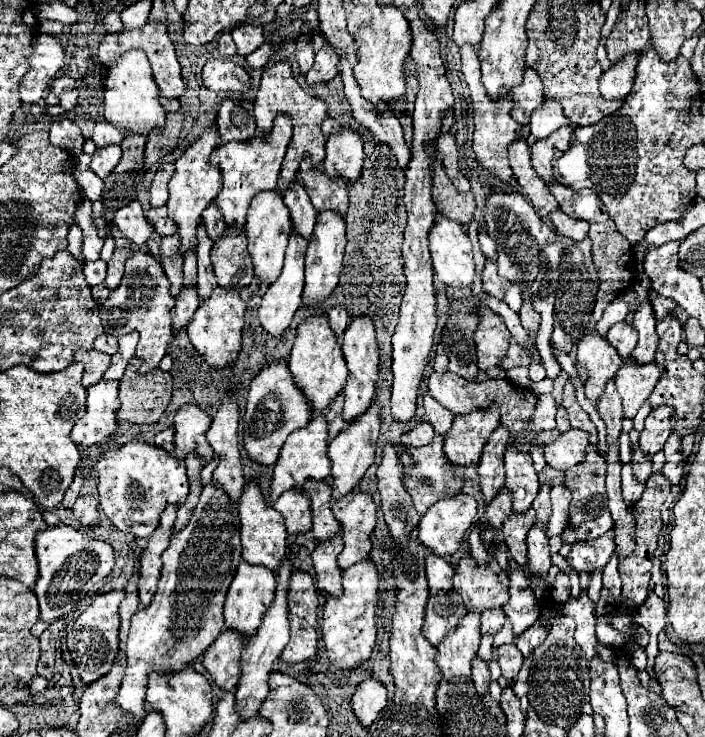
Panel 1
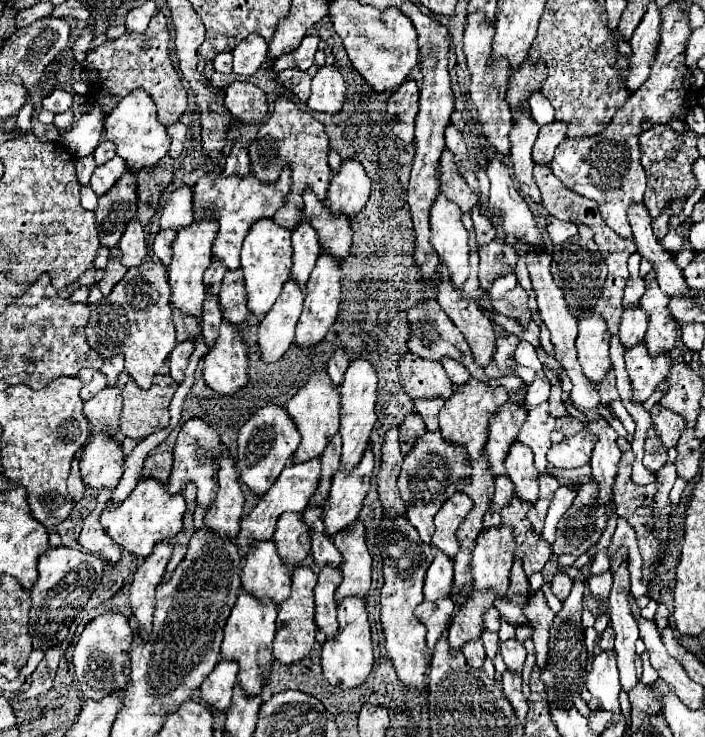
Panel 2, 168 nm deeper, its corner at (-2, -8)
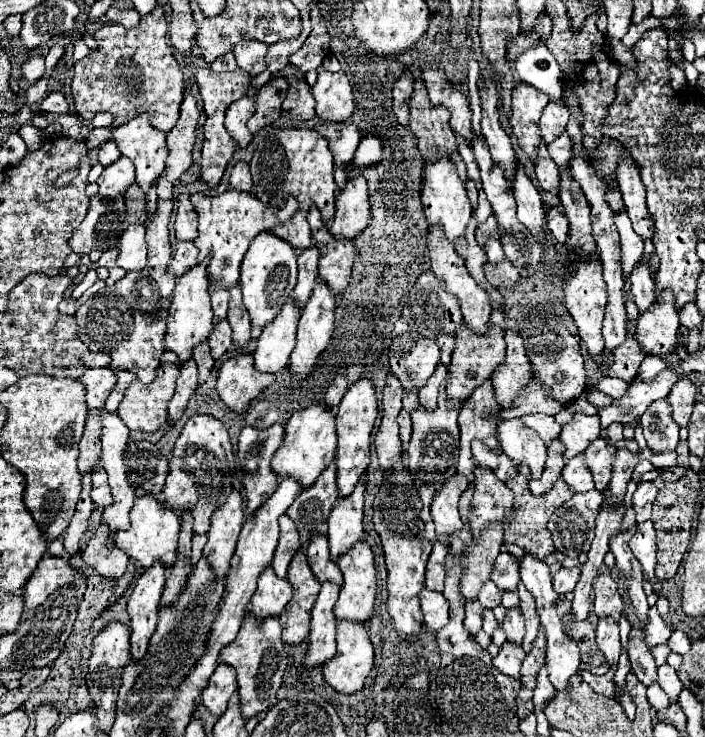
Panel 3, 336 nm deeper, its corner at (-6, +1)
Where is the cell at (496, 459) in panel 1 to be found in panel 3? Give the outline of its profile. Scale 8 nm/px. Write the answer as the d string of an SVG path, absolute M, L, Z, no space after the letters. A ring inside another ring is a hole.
M508 328L504 332L504 340L506 340L506 358L494 370L492 382L494 382L498 404L502 408L510 408L514 398L532 382L532 374L530 374L530 362L524 352L522 338Z

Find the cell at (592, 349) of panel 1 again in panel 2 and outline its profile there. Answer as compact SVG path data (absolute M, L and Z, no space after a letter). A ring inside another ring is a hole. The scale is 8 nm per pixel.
M596 313L582 315L578 329L580 333L576 339L576 349L578 349L578 359L582 363L582 371L592 383L598 385L612 367L608 353L610 331L606 327L606 321Z

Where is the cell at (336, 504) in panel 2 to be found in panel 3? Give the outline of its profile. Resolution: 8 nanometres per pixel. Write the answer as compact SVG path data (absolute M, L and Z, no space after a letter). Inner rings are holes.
M364 480L358 482L348 498L340 498L328 518L328 544L330 558L336 562L346 554L364 534L362 530L362 508L364 508Z

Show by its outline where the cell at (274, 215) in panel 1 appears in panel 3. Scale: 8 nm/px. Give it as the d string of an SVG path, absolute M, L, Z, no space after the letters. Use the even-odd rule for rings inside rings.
M258 234L250 244L244 260L242 260L242 294L244 306L250 314L250 322L254 328L268 326L282 310L282 306L292 298L292 290L296 286L296 252L288 242L276 238L274 234Z

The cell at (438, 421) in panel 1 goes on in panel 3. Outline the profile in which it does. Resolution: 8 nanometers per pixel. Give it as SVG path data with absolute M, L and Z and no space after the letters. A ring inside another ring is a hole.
M438 364L438 370L428 378L428 382L418 390L418 398L420 398L420 404L426 408L426 410L434 410L436 406L436 398L438 398L438 388L442 384L442 380L446 378L446 366L444 364Z

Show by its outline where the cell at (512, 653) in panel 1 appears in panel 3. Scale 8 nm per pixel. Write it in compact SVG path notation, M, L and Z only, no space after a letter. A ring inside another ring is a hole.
M508 608L506 618L502 622L502 628L508 634L510 642L522 644L522 638L524 638L524 632L526 632L524 630L524 614L518 608Z

